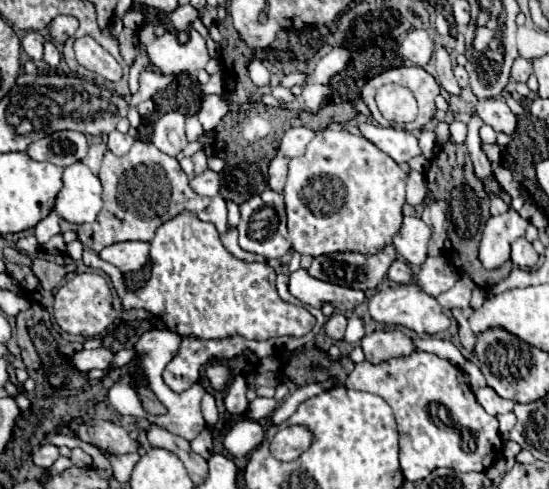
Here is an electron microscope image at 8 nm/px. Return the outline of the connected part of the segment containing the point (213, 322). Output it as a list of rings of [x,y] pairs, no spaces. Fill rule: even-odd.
[[[181,212],[179,216],[171,218],[159,230],[155,232],[155,238],[150,242],[149,261],[152,264],[152,273],[149,282],[139,290],[129,290],[125,286],[123,274],[111,266],[109,262],[103,262],[97,252],[85,250],[83,262],[91,268],[103,270],[111,282],[117,294],[123,300],[125,308],[143,308],[149,314],[161,318],[167,326],[167,330],[179,334],[179,336],[195,336],[195,338],[227,338],[231,334],[239,334],[251,340],[269,340],[277,336],[305,336],[313,328],[313,316],[303,306],[287,304],[279,298],[275,288],[275,270],[267,262],[245,262],[235,258],[219,240],[219,232],[211,222],[201,222],[189,212]]]

